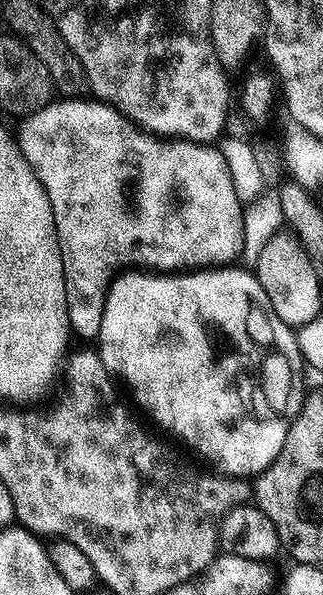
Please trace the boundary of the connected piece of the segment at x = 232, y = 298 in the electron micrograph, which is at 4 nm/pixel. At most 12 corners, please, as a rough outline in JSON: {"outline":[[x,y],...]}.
{"outline":[[248,268],[117,274],[98,353],[248,480],[306,397]]}

